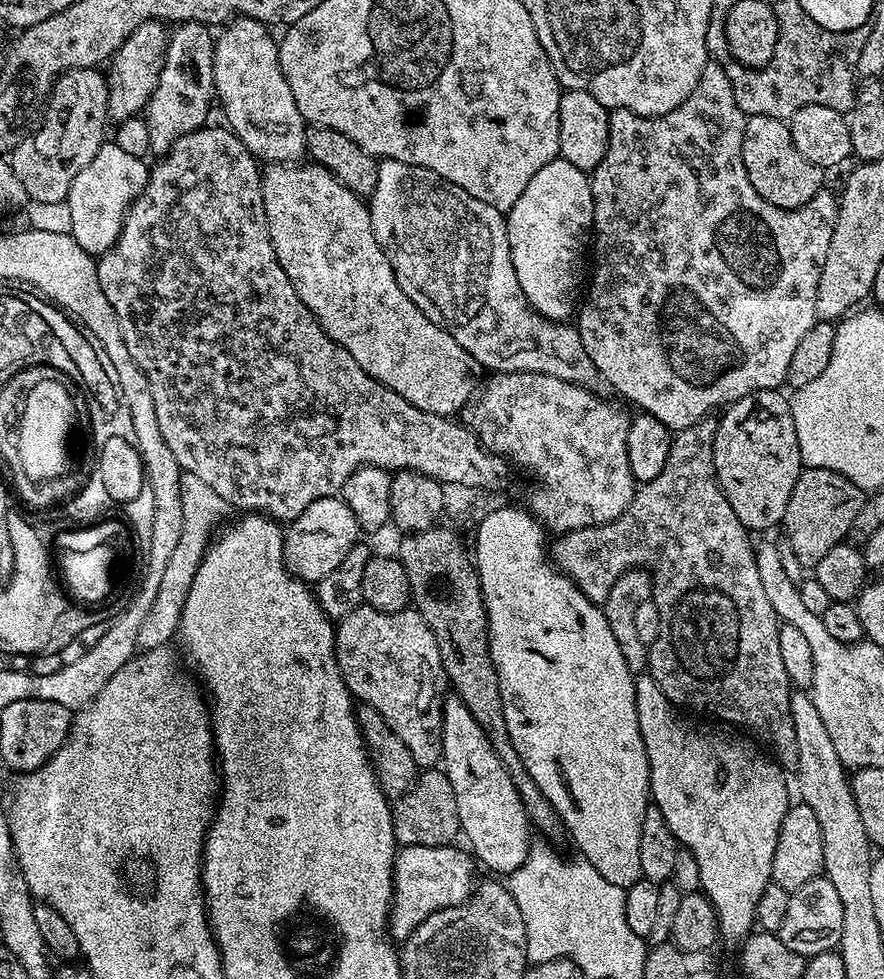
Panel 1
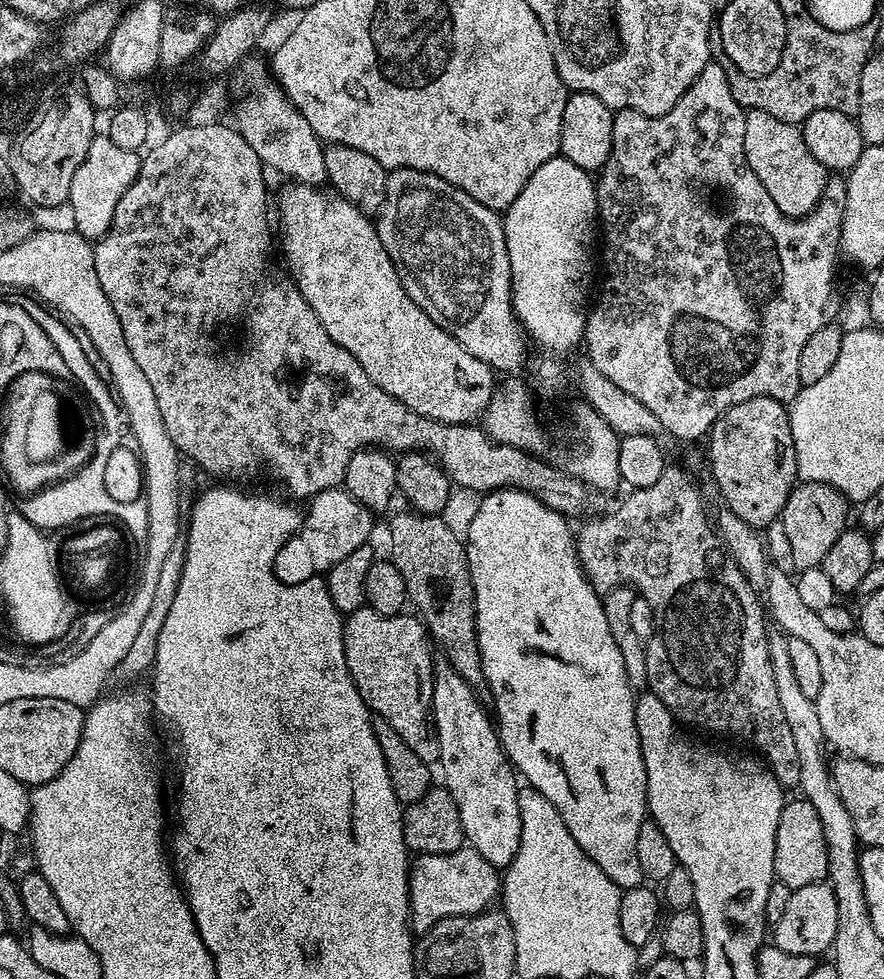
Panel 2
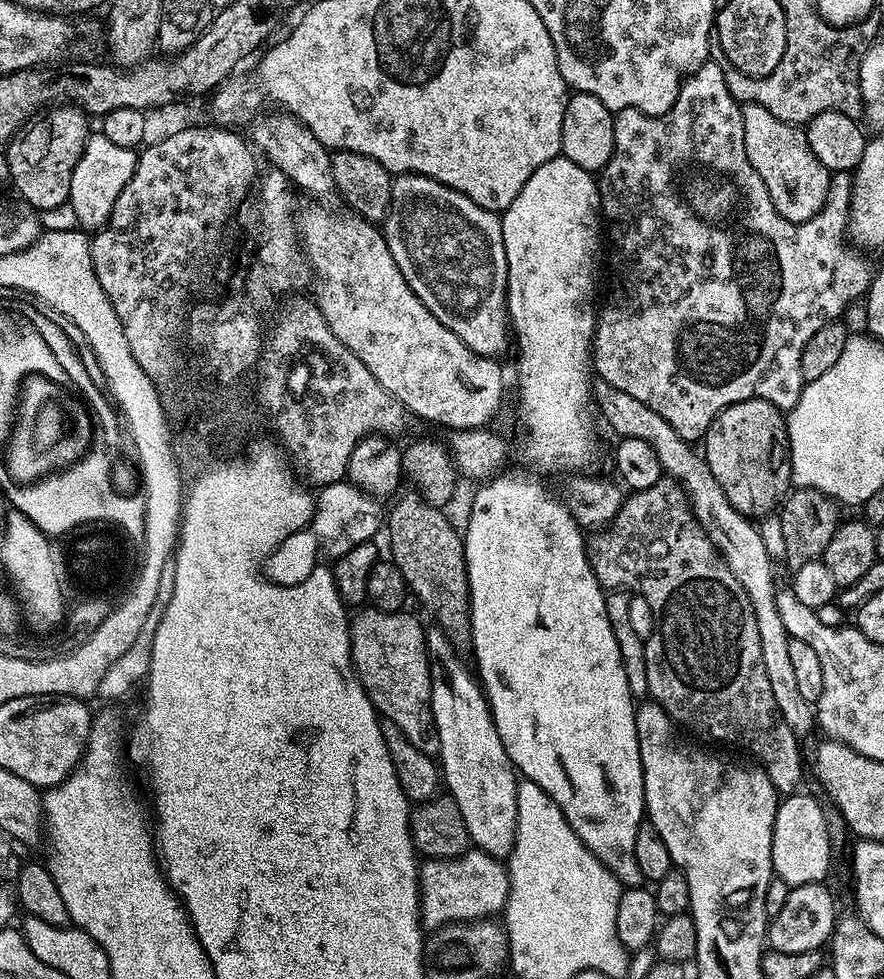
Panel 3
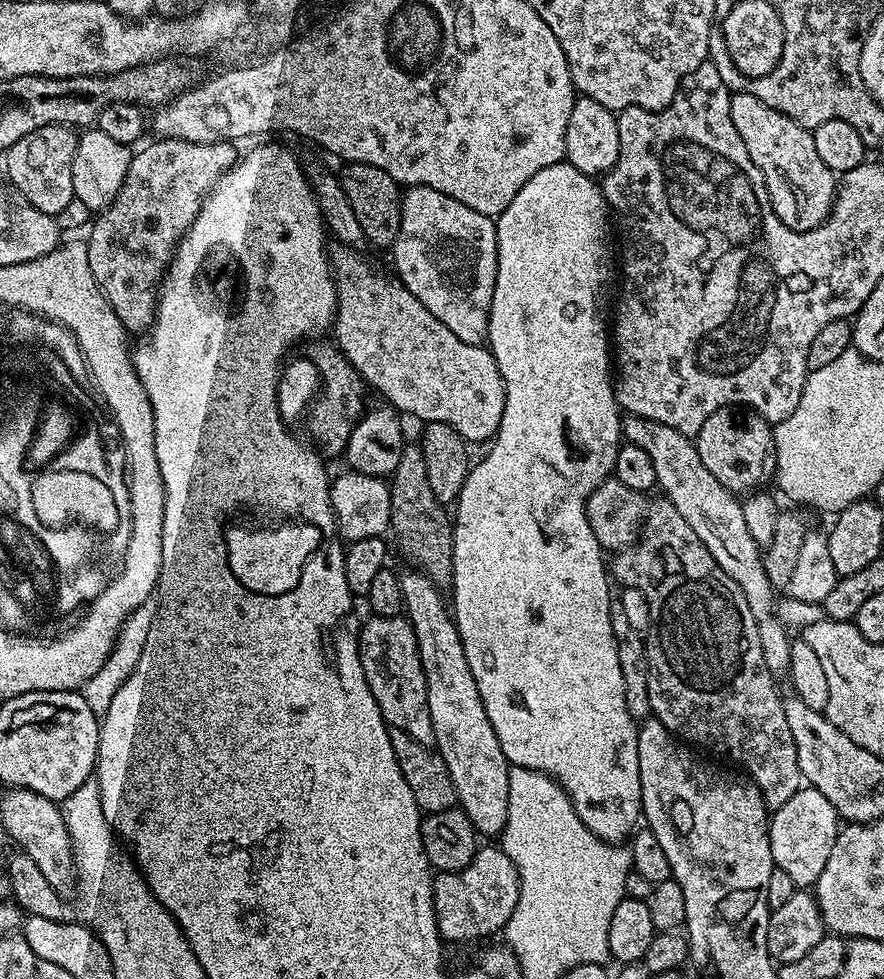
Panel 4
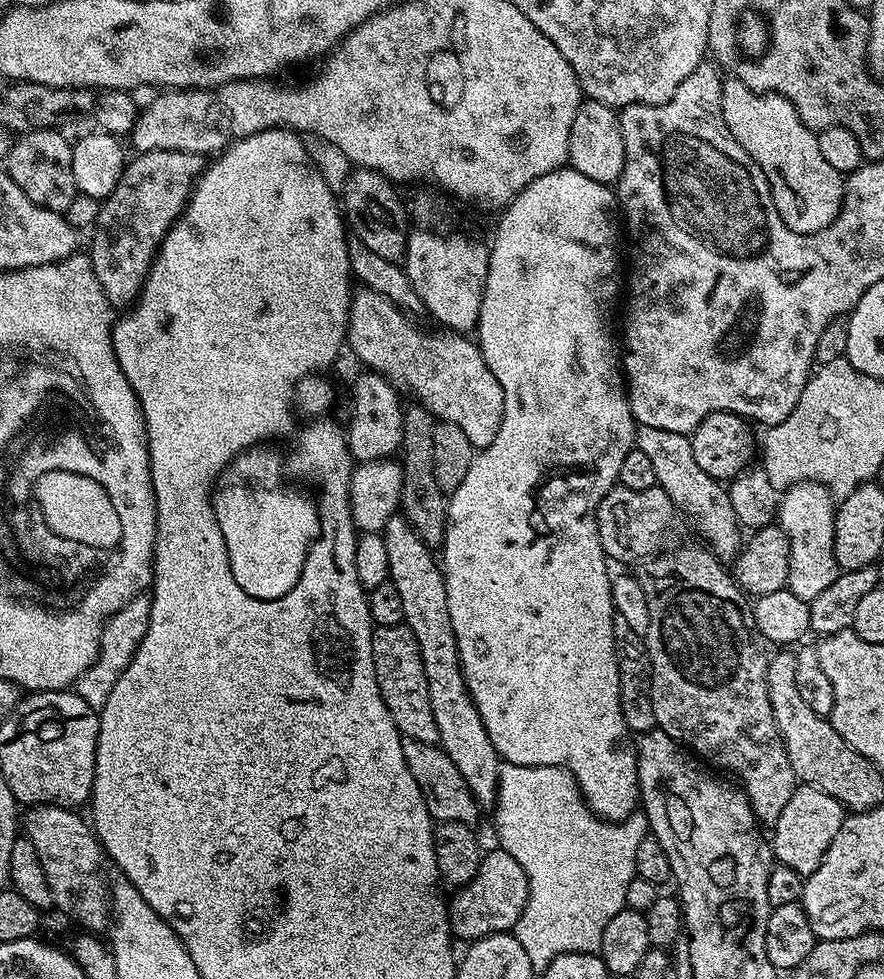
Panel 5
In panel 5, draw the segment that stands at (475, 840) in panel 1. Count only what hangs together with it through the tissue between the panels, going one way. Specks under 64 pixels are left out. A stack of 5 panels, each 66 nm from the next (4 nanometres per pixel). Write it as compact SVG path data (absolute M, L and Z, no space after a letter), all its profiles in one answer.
M403 515L390 517L382 535L386 542L388 580L402 598L404 623L418 642L422 670L426 674L426 686L434 710L434 722L438 722L439 745L450 762L458 766L458 774L462 774L466 786L470 786L470 794L474 794L481 809L491 809L496 802L502 761L494 750L494 742L490 742L490 734L486 734L486 726L482 726L482 718L464 681L458 642L454 626L450 622L450 606L446 602L446 582L441 565L437 557L436 560L432 557L435 556L433 549L424 544L422 538L418 538Z

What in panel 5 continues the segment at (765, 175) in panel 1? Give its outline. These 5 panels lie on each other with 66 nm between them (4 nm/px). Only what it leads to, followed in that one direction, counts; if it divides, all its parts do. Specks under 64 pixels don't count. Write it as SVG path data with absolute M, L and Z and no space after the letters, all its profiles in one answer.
M728 78L722 86L722 118L726 118L726 126L730 134L734 134L738 146L742 146L742 150L746 150L746 154L750 154L754 162L758 162L762 174L766 174L774 206L782 222L786 222L790 230L798 234L814 234L821 232L838 218L844 201L845 177L838 170L834 170L830 162L826 162L818 147L817 133L805 126L798 110L786 97L779 96L777 92L755 92L750 86L746 86L746 82Z

